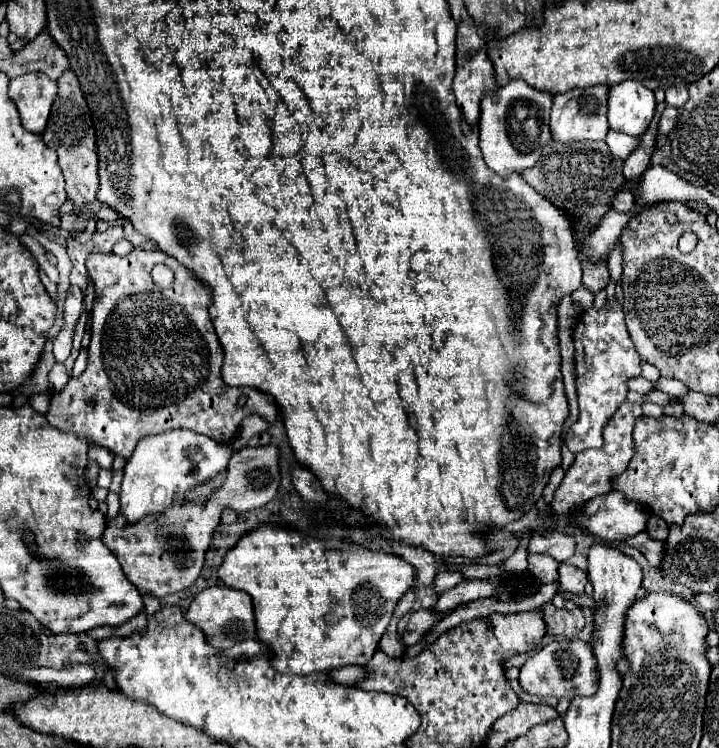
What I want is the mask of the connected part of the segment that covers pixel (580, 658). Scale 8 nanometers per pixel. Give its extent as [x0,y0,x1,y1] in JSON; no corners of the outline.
[519,640,599,696]

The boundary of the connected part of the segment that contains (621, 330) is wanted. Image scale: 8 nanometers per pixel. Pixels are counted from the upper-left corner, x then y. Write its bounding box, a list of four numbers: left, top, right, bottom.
[565,304,641,452]

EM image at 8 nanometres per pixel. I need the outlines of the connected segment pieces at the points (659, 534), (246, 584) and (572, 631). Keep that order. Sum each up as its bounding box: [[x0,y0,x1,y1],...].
[[645,516,667,540],[219,524,415,676],[541,602,585,638]]

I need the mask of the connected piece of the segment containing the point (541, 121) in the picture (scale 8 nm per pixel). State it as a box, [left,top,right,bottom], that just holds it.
[479,80,553,178]

